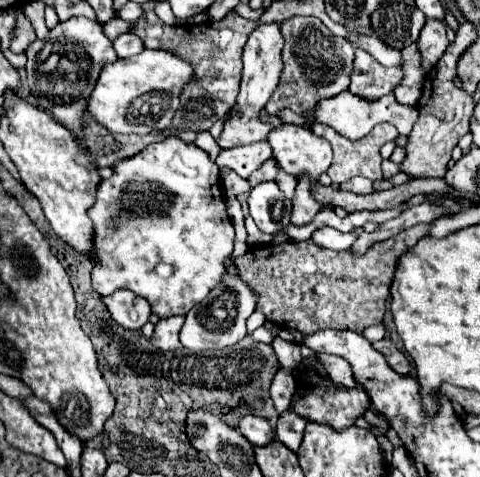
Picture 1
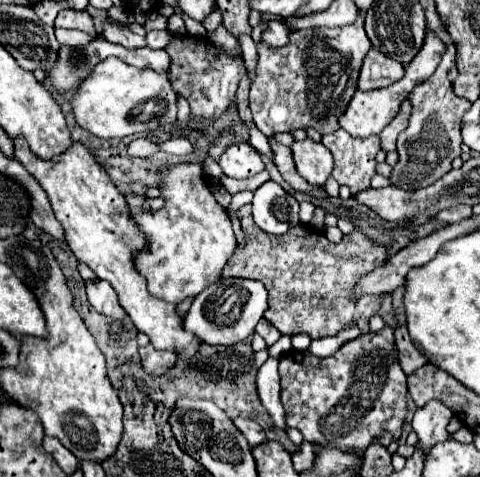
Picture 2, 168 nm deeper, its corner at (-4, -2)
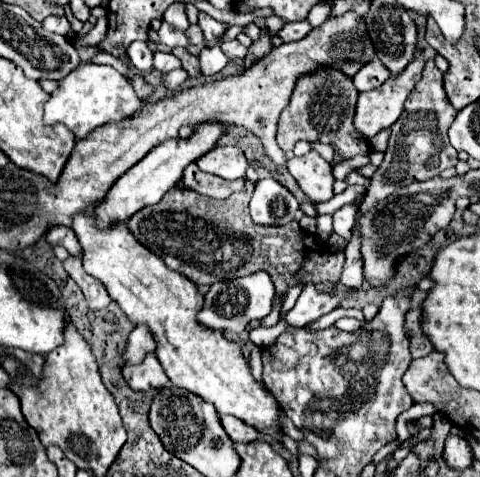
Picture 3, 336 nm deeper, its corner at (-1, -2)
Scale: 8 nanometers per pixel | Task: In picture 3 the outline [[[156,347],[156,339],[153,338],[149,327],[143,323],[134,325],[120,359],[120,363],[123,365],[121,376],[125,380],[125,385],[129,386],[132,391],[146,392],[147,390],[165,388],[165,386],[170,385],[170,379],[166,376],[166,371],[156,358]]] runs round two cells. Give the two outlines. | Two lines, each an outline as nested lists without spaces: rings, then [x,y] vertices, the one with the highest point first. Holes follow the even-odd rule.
[[[143,323],[134,325],[134,329],[129,334],[126,347],[122,351],[120,363],[122,365],[141,364],[144,357],[156,351],[157,343],[147,325]]]
[[[155,353],[146,355],[141,364],[123,365],[121,376],[125,385],[135,392],[146,392],[170,385],[170,379]]]

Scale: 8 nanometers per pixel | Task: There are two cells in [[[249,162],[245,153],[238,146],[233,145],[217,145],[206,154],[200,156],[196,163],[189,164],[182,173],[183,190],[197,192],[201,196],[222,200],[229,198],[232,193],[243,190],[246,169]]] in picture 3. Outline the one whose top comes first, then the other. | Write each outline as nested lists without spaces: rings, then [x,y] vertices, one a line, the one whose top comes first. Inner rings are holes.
[[[217,145],[200,156],[195,163],[201,172],[220,176],[224,180],[243,179],[249,162],[238,146]]]
[[[195,163],[189,164],[182,173],[183,190],[197,192],[201,196],[222,200],[229,198],[232,193],[243,190],[244,180],[224,180],[220,176],[206,174],[198,169]]]

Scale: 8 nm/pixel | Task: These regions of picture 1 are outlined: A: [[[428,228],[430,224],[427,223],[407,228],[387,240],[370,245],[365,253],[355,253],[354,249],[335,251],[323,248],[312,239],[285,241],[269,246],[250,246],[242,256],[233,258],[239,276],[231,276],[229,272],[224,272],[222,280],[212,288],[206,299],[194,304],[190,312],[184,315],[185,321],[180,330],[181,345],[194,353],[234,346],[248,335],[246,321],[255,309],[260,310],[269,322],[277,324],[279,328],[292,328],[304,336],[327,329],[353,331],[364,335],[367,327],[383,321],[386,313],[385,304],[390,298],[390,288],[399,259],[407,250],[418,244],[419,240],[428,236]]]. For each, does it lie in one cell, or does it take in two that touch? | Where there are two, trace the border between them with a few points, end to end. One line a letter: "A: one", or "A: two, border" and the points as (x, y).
A: two, border (239, 275), (256, 293), (258, 298), (256, 308)

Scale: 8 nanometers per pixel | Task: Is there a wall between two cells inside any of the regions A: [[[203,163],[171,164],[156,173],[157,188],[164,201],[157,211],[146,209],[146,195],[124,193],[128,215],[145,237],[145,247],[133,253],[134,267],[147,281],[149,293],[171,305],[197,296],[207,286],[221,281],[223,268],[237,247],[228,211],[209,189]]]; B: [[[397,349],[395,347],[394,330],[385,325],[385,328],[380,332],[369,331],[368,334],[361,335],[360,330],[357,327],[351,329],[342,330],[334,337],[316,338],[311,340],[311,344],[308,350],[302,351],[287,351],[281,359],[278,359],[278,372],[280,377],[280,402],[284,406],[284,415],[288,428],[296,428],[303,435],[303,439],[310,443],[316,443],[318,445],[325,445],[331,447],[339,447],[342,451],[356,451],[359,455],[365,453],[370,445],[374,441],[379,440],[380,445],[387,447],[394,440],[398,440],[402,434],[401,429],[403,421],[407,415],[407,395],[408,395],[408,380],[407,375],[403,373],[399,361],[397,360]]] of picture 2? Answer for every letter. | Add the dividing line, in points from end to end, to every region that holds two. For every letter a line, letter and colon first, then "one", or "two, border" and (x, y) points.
A: one
B: two, border (360, 335), (348, 340), (332, 354), (325, 357), (315, 356), (308, 350)

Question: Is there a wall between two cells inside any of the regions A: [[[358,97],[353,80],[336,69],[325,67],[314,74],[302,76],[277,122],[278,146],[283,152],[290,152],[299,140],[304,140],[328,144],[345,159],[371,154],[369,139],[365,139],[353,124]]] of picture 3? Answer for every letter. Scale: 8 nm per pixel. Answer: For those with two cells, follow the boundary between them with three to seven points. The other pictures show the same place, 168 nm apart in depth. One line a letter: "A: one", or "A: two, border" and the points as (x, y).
A: one

